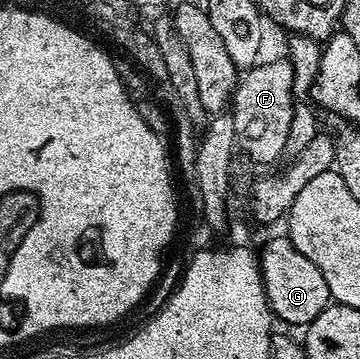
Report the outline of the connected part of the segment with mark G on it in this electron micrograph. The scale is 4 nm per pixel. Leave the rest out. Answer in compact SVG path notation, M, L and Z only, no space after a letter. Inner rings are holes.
M287 235L270 238L265 243L264 250L259 251L258 262L264 294L277 322L285 321L288 325L307 327L311 321L318 319L318 315L322 315L322 311L328 308L333 300L325 276L310 259L306 259L301 251L294 247Z

